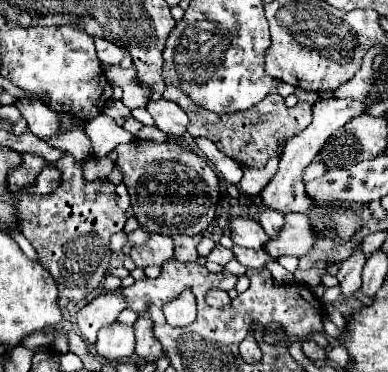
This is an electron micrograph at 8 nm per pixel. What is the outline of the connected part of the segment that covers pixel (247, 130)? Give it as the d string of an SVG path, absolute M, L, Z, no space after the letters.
M166 86L164 98L176 102L188 114L190 118L188 132L192 136L206 136L208 140L216 144L220 152L224 152L230 158L238 158L240 162L246 162L246 166L250 168L262 168L270 160L270 156L276 152L278 144L284 144L288 138L302 132L312 122L312 104L298 102L294 108L288 108L280 94L266 96L258 106L252 106L246 112L226 114L226 116L214 114L214 112L208 112L206 108L196 106L182 90L174 86Z

